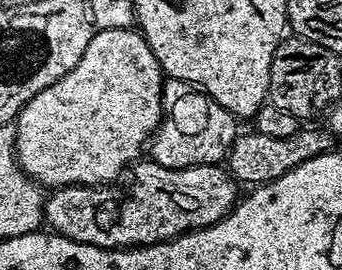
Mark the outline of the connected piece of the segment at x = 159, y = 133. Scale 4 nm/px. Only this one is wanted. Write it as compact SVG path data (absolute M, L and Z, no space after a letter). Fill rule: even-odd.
M199 95L195 101L195 109L199 113L190 113L185 106L179 105L175 110L168 112L163 120L159 122L159 128L155 130L149 142L149 157L152 161L158 161L161 165L170 165L173 169L184 169L190 165L200 164L199 157L204 153L204 158L222 158L227 150L231 148L233 132L231 124L233 118L228 109L212 108L212 113L203 113L209 106L206 96ZM187 137L187 141L185 140ZM215 156L215 157L211 157ZM171 157L175 157L171 159Z

